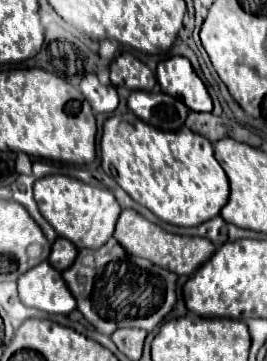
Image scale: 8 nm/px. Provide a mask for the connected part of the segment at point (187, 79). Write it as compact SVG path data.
M172 56L158 62L156 78L164 94L180 98L190 110L212 112L212 98L188 58Z

